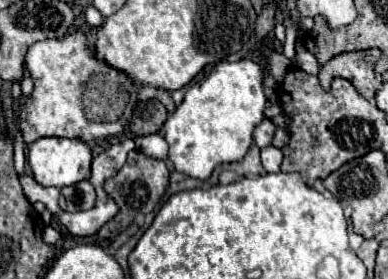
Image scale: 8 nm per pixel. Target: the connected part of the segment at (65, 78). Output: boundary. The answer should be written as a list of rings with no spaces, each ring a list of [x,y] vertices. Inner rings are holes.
[[[76,32],[62,40],[36,42],[26,52],[26,68],[34,78],[34,92],[24,100],[20,110],[20,130],[26,144],[40,136],[64,136],[92,142],[120,134],[128,124],[136,86],[122,72],[96,60],[86,46],[84,34]]]

